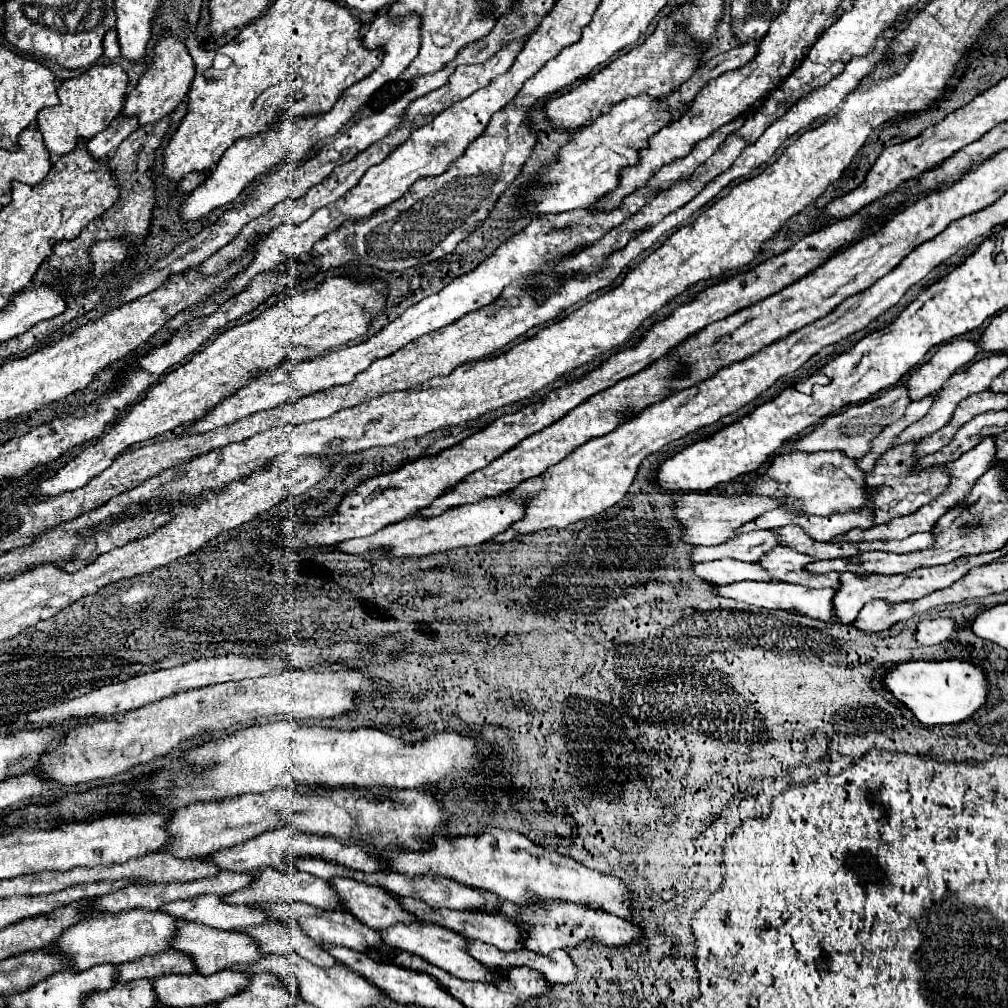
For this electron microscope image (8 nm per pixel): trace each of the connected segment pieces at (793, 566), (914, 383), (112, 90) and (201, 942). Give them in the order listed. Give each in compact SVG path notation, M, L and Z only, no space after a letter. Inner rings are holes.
M776 546L776 550L770 550L760 558L760 566L768 570L770 580L776 582L788 582L788 584L800 584L810 588L838 588L840 572L828 572L828 574L808 574L804 566L812 562L810 556L800 554L790 548Z
M952 340L948 344L942 344L936 354L928 360L928 364L922 364L912 372L908 378L908 396L912 400L926 398L928 394L934 394L942 388L942 384L952 376L954 372L966 368L974 356L978 354L976 344L972 340Z
M96 64L82 72L76 78L64 80L58 86L60 104L52 108L44 108L38 114L38 130L44 136L46 148L54 156L68 154L74 150L80 138L90 140L98 132L102 132L124 108L128 76L120 64Z
M184 920L176 922L176 932L174 932L174 938L170 942L170 948L192 958L196 972L204 974L204 976L226 970L226 966L232 966L232 964L252 964L258 958L262 958L256 940L246 936L246 934L236 934L236 930L224 932L224 930L204 926L204 924L184 922Z

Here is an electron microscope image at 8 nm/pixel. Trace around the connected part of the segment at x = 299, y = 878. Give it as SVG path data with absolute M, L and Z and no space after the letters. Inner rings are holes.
M258 870L248 888L226 894L226 896L222 896L222 900L230 902L230 904L302 902L302 904L310 904L310 906L316 906L316 908L322 908L322 910L338 910L340 908L336 892L332 890L332 886L326 880L320 880L320 878L306 874L306 872L280 872L280 870Z

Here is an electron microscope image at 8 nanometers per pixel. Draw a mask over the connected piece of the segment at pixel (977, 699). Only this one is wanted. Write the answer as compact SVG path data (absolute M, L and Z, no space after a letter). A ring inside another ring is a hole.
M960 660L904 662L884 674L882 686L900 700L924 726L956 724L970 718L986 700L986 676L982 668Z

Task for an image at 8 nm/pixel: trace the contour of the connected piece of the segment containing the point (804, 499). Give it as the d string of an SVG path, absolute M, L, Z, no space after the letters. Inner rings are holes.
M796 450L776 454L762 476L752 480L744 492L766 494L768 498L780 498L784 506L790 506L802 514L836 514L856 510L870 502L870 494L864 488L864 472L840 452L814 452L800 454Z

